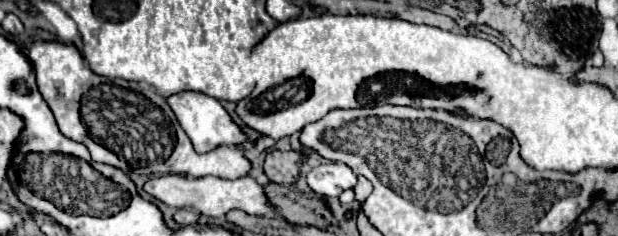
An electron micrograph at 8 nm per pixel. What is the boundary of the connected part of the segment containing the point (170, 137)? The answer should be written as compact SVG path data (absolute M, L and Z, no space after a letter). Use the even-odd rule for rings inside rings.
M33 39L27 47L27 57L31 59L31 65L37 75L37 87L43 99L47 101L49 109L55 115L59 131L73 139L83 143L91 157L101 163L109 163L123 173L139 173L139 175L165 175L165 173L179 173L179 175L191 175L191 177L205 177L215 175L221 179L239 179L245 177L251 171L251 161L237 149L237 147L215 147L213 151L201 155L195 151L195 147L189 143L189 137L177 123L171 107L165 103L161 95L153 89L141 89L135 81L121 81L121 87L107 77L101 77L91 71L83 55L73 43L59 43L59 41L37 41ZM83 99L89 99L89 111L81 111Z

